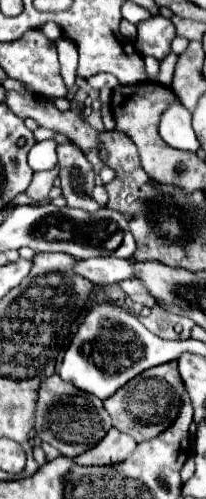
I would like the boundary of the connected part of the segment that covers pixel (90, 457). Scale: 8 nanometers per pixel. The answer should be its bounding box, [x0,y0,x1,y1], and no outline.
[73,428,137,466]

